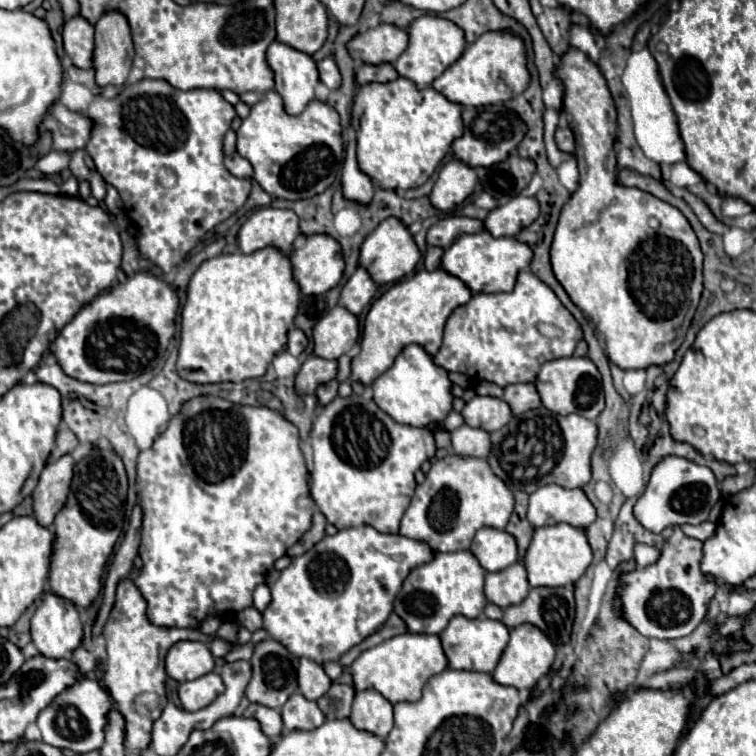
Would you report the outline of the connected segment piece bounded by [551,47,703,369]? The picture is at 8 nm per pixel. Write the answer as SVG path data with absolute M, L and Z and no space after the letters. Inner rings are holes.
M571 47L555 71L563 81L563 111L575 135L575 157L579 163L579 187L561 209L557 231L551 245L551 265L557 281L565 287L575 305L593 321L595 329L605 335L605 353L621 369L645 369L651 365L665 365L673 359L677 347L685 339L685 331L699 305L703 291L703 253L699 241L685 219L685 215L645 193L641 189L617 183L615 159L615 131L617 109L609 93L607 81L597 63L583 51ZM655 217L661 227L651 231L647 221Z

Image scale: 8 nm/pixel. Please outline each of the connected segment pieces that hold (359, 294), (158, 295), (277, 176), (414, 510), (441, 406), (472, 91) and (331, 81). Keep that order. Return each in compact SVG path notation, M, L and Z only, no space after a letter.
M357 267L353 277L345 283L341 291L341 305L345 305L351 313L361 315L361 311L371 303L377 293L377 283L371 279L367 269Z
M149 271L133 273L131 277L127 277L127 281L99 293L99 297L91 301L91 305L85 305L73 317L73 321L61 329L59 337L53 341L53 353L63 371L79 381L103 385L103 383L135 379L141 373L153 371L157 363L165 357L167 345L175 335L177 311L179 311L179 297L177 291L167 281Z
M267 91L263 99L251 107L247 119L241 121L237 129L237 153L253 165L253 179L271 195L281 199L311 199L323 193L337 177L343 163L343 139L339 113L317 99L313 99L301 115L289 115L283 109L283 99L277 91Z
M449 453L431 465L425 483L415 489L411 505L401 519L399 533L429 543L435 553L461 551L469 549L473 535L481 527L505 529L513 507L515 499L511 489L507 489L505 481L499 481L499 477L491 473L487 459L459 457Z
M407 345L393 367L373 381L373 401L391 415L397 423L411 427L429 427L431 423L443 421L453 409L453 393L449 373L435 365L433 357L421 345Z
M509 29L487 31L475 43L467 45L459 61L455 61L439 79L433 81L433 89L443 93L449 101L461 103L463 107L491 105L507 101L529 87L531 75L527 69L527 47L525 41Z
M331 57L323 59L317 63L319 67L319 77L321 81L329 87L329 89L339 89L341 87L341 75L339 75L339 69L335 65L335 61Z

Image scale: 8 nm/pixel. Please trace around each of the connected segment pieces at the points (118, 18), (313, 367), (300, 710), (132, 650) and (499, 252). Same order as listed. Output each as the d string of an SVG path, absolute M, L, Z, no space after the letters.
M107 11L95 23L95 69L97 85L123 87L133 65L131 29L123 13Z
M311 355L299 369L297 379L295 379L295 387L297 393L315 393L315 389L319 387L319 383L327 383L331 379L335 379L337 375L337 361L335 359L321 359L317 355Z
M293 693L287 699L287 703L281 709L281 717L285 731L295 731L295 729L309 731L309 729L317 729L325 721L325 715L317 707L317 703L305 699L301 693Z
M123 579L117 585L117 599L109 613L105 625L107 637L107 673L103 675L103 687L113 695L115 709L125 717L125 747L127 749L147 749L151 743L151 727L161 717L167 705L165 695L165 655L167 649L181 641L201 641L207 643L215 636L203 635L199 629L179 629L179 627L159 627L147 617L147 601L135 587L133 579Z
M481 231L473 235L461 235L443 253L443 269L459 277L473 293L501 293L511 291L517 281L517 273L531 265L531 247L523 245L515 237L491 237L491 233Z

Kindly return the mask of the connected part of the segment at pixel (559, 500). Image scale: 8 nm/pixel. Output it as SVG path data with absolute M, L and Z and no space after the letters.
M543 485L529 497L527 519L533 527L569 523L587 527L597 519L597 511L583 489L563 489L561 485Z

